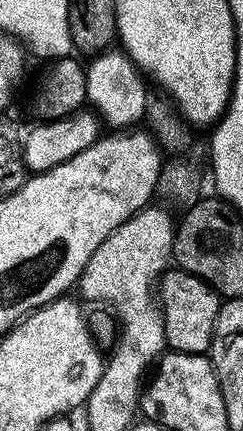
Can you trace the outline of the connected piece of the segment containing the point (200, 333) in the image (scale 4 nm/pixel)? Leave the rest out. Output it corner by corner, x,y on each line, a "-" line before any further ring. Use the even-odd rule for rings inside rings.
169,268
162,273
159,279
159,305
165,315
165,337
170,351
178,354
204,354
210,353
213,344
213,329
217,313
221,307
222,299
217,298
218,291
203,278
190,274
184,268

